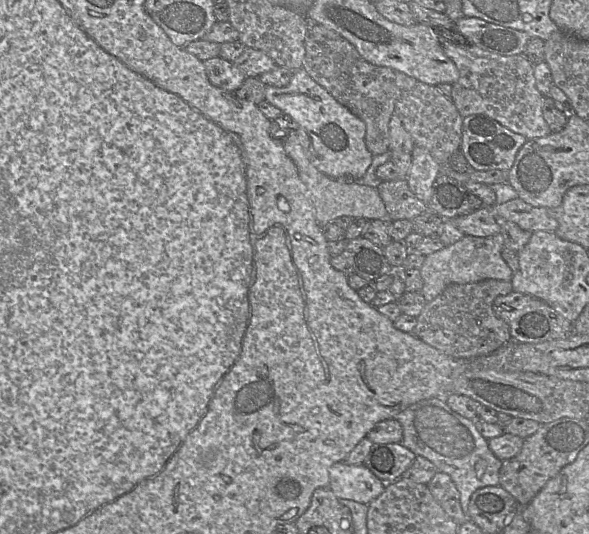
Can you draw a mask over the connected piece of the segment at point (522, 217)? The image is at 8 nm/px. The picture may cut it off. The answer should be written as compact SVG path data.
M519 197L493 205L491 211L493 217L505 218L531 233L536 231L555 232L559 226L558 221L550 216L547 208L533 207Z

